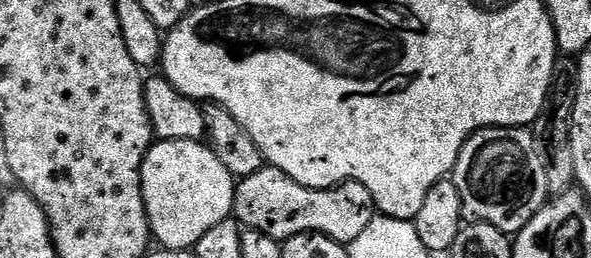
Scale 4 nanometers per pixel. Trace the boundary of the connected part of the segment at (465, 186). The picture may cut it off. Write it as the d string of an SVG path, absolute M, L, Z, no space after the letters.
M527 127L481 129L463 145L453 170L461 195L464 222L497 227L497 231L519 233L549 200L547 161L539 152L534 132Z

